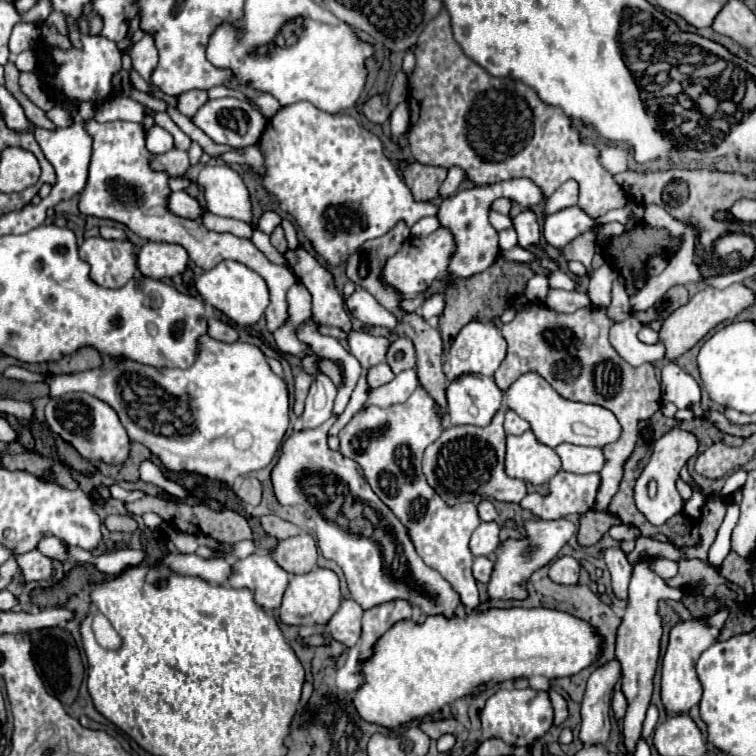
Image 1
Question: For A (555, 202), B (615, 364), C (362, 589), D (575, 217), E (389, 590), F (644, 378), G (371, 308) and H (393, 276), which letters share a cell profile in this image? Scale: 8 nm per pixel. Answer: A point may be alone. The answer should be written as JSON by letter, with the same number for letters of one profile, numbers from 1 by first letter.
{"A":1,"B":2,"C":3,"D":4,"E":3,"F":2,"G":5,"H":6}

